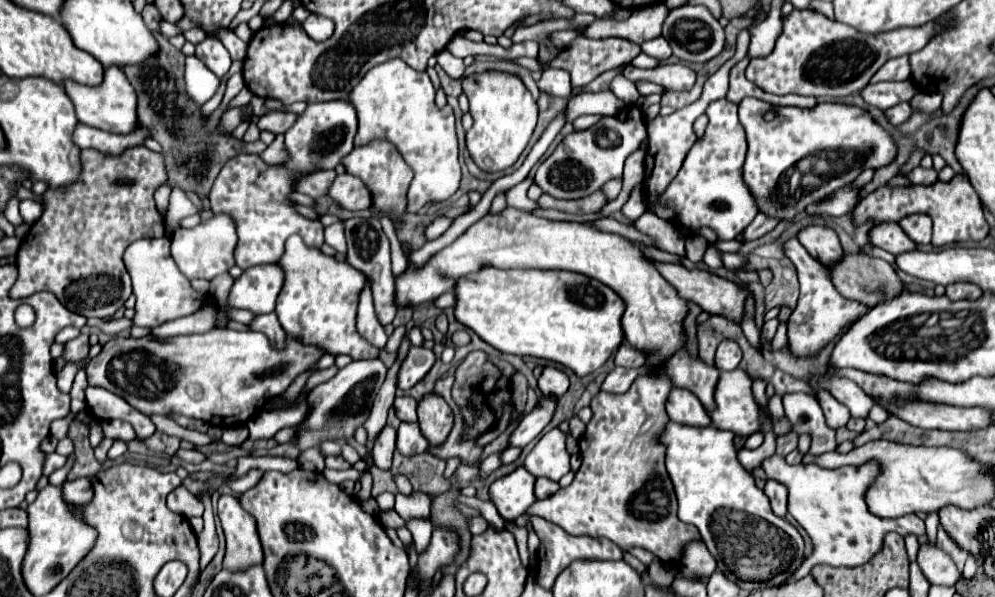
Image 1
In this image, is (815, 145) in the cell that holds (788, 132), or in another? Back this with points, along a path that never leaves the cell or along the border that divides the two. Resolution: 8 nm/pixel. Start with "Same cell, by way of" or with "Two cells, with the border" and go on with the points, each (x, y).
Same cell, by way of (787, 143)

